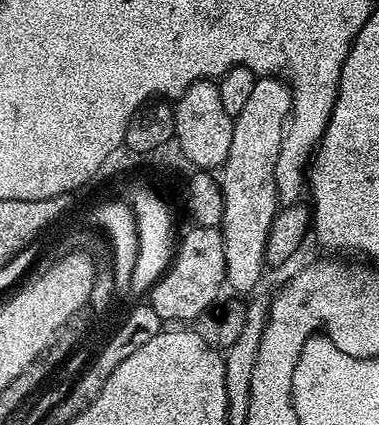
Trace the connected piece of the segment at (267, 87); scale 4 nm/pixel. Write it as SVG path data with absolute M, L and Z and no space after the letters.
M259 77L256 85L252 85L252 94L248 105L233 116L232 149L228 151L226 162L220 168L220 186L224 213L222 214L222 240L224 241L224 259L226 261L225 286L236 291L239 296L246 294L262 279L262 270L267 270L265 249L268 245L269 230L273 219L277 217L280 204L277 197L275 168L283 158L282 138L286 135L286 122L290 119L290 111L295 110L294 95L290 92L289 83L278 77Z

